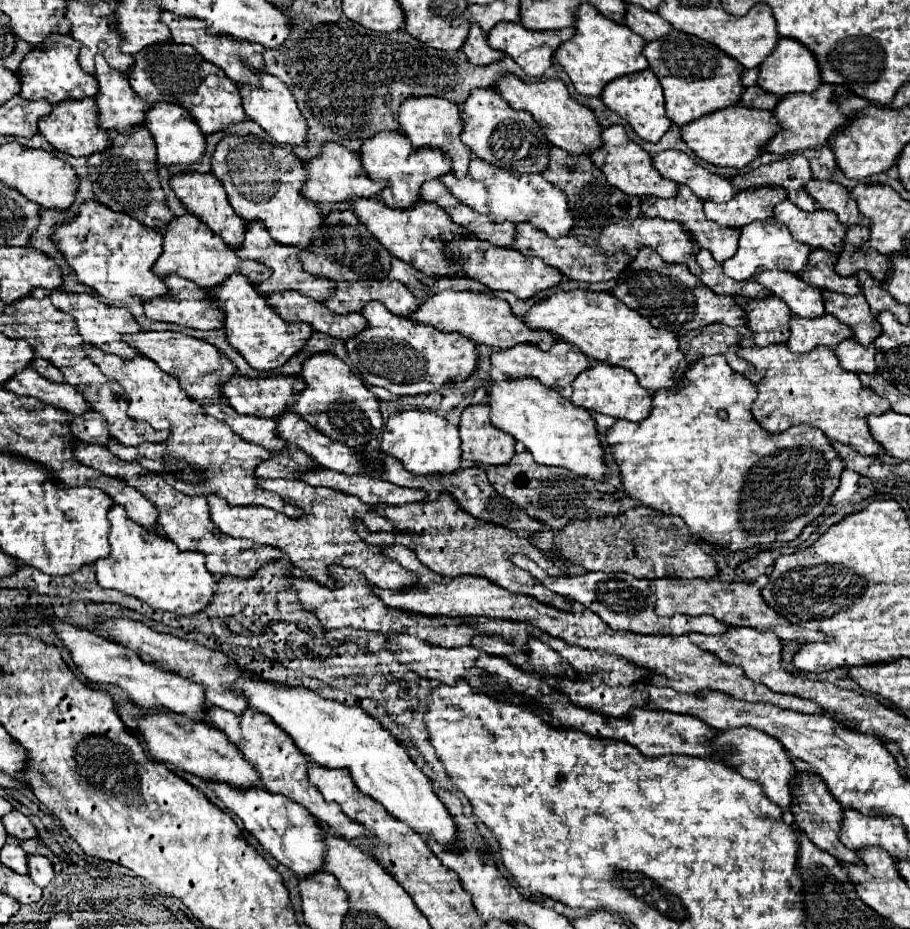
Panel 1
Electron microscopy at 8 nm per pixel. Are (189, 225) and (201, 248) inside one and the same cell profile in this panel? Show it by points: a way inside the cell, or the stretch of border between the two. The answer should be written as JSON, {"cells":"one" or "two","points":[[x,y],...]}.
{"cells":"one","points":[[196,244]]}

